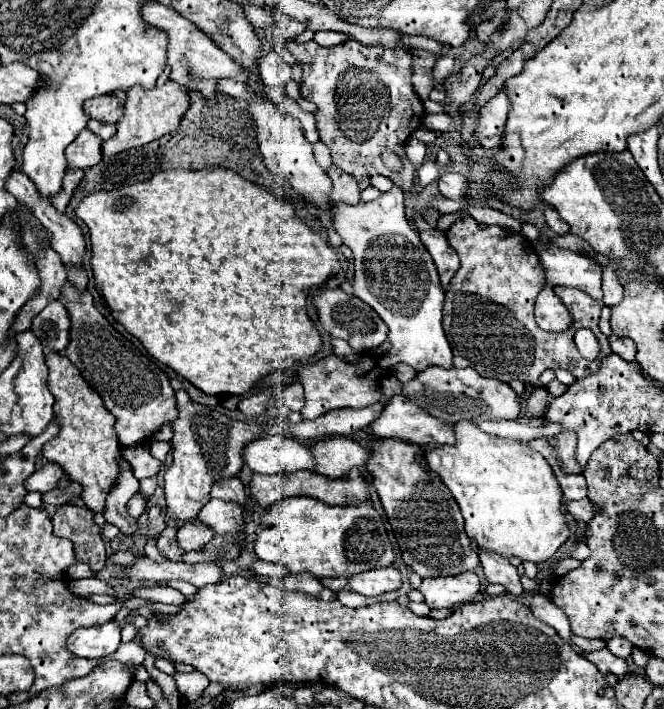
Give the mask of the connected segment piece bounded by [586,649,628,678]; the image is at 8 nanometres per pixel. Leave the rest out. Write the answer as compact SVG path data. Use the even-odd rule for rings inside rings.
M608 649L592 651L586 655L588 661L592 661L602 674L614 674L618 678L624 677L628 673L628 665L624 659L614 657Z

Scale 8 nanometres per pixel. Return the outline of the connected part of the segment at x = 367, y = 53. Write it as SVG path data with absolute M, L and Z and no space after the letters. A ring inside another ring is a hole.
M290 41L286 47L302 69L300 95L316 105L314 117L320 141L330 149L334 165L352 175L360 189L370 185L368 165L390 177L398 187L412 189L416 167L404 157L404 145L412 131L422 125L424 107L410 83L410 53L368 47L358 41L344 41L334 47L320 47L316 41L304 45ZM384 151L392 151L402 159L402 171L392 171L384 165Z

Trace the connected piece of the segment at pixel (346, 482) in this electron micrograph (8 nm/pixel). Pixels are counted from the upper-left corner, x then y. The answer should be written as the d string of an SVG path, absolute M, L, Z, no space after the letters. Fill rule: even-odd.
M352 469L344 479L326 479L314 471L296 471L296 473L282 473L282 475L254 475L250 481L250 493L262 507L272 507L280 499L286 497L314 497L326 505L358 505L370 497L368 483L358 469Z

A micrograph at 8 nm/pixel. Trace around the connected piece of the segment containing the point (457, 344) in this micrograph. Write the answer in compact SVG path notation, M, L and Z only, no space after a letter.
M460 211L460 219L446 231L448 243L460 257L460 269L446 285L444 299L444 333L454 353L454 367L472 367L486 377L498 381L518 379L526 385L538 383L538 377L546 369L568 369L576 379L598 371L600 361L586 361L576 345L574 333L580 327L588 327L598 337L602 349L600 357L610 355L608 337L598 329L602 301L572 287L554 288L566 309L572 313L572 325L562 333L542 331L532 315L534 299L544 285L544 271L538 255L520 233L498 225L482 225L470 213Z

